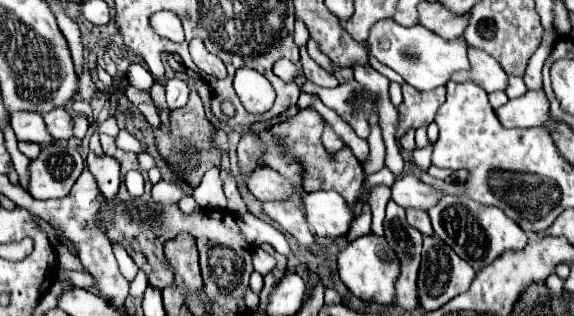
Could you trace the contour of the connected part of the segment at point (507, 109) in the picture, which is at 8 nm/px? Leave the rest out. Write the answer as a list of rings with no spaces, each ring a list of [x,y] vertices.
[[[525,93],[509,99],[495,113],[503,127],[537,127],[549,115],[549,101],[543,93]]]

